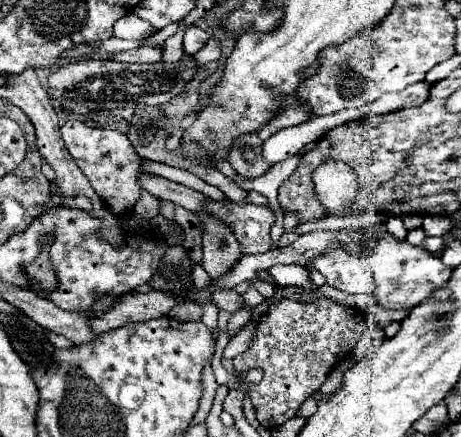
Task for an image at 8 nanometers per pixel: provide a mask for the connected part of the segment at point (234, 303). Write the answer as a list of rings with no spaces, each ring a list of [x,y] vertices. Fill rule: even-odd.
[[[217,291],[213,293],[213,301],[217,303],[219,309],[225,309],[225,311],[237,311],[241,307],[241,295],[237,295],[235,291]]]

